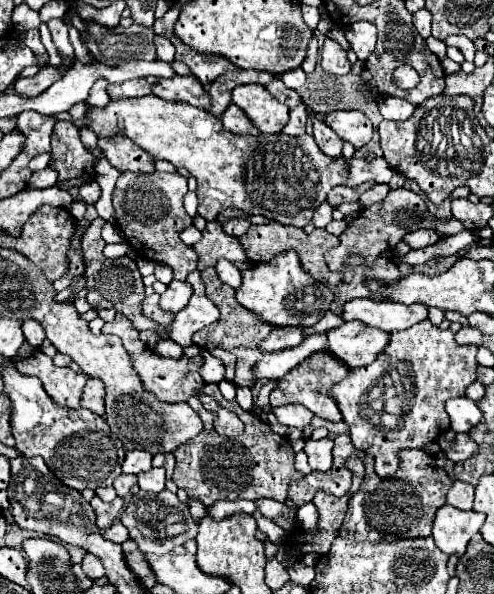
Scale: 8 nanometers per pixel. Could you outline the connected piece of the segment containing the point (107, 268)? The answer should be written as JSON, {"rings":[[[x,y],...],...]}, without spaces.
{"rings":[[[99,217],[99,221],[93,221],[87,229],[87,233],[81,237],[81,247],[85,251],[85,289],[87,289],[87,301],[93,309],[107,309],[107,307],[113,307],[115,311],[123,313],[137,331],[145,331],[145,329],[153,329],[159,333],[159,337],[169,337],[169,331],[165,325],[157,325],[155,321],[149,321],[149,317],[145,317],[141,313],[141,301],[145,299],[143,295],[143,275],[139,273],[139,267],[137,263],[123,255],[119,259],[107,259],[103,255],[103,247],[105,247],[105,241],[101,239],[101,229],[105,225],[105,219]]]}

